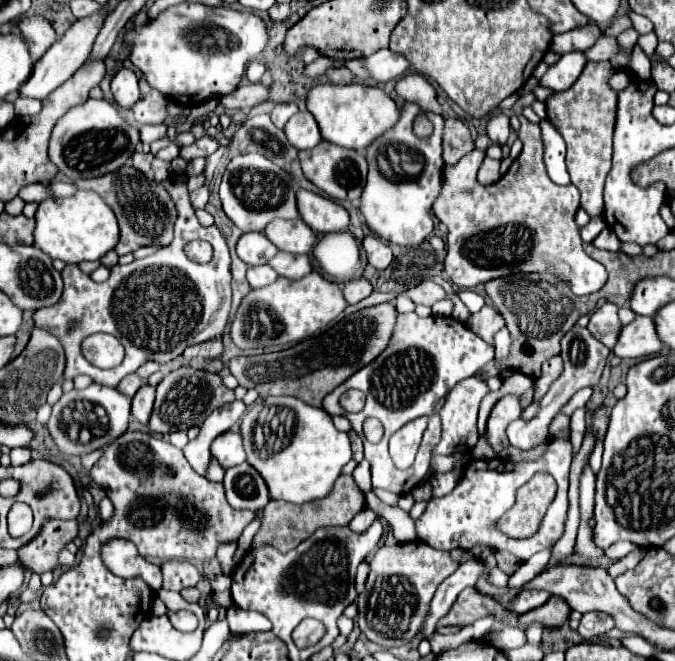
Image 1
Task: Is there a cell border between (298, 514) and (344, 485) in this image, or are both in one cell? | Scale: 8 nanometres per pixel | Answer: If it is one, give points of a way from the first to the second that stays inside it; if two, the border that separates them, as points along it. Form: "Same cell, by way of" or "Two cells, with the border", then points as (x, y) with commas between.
Same cell, by way of (306, 517)

